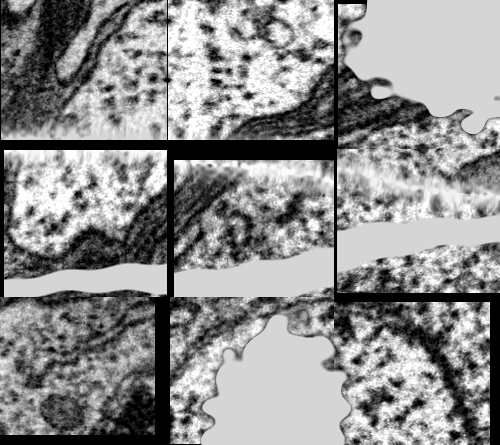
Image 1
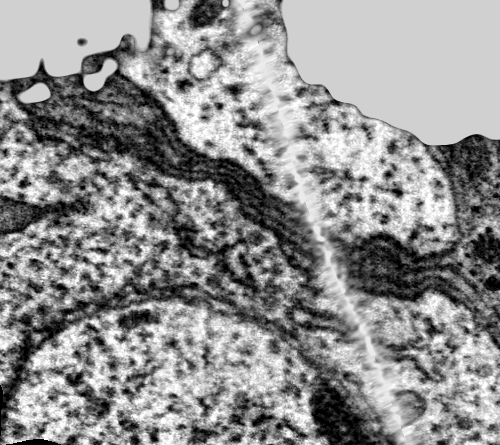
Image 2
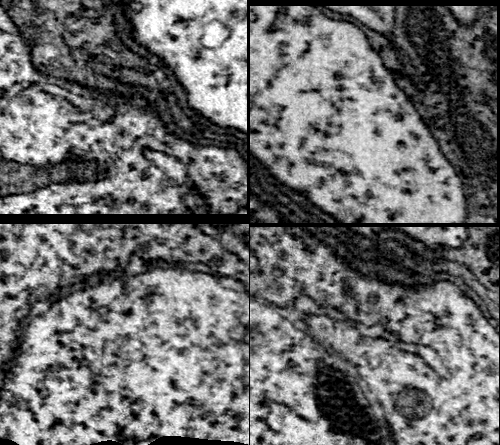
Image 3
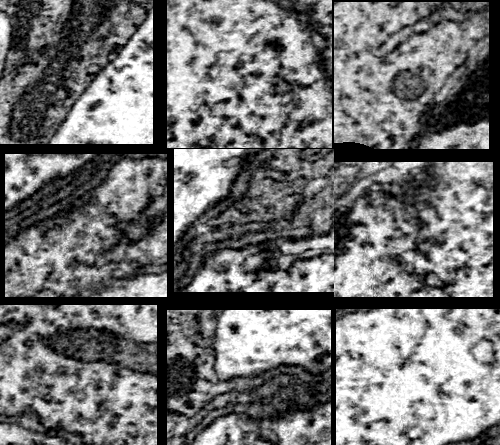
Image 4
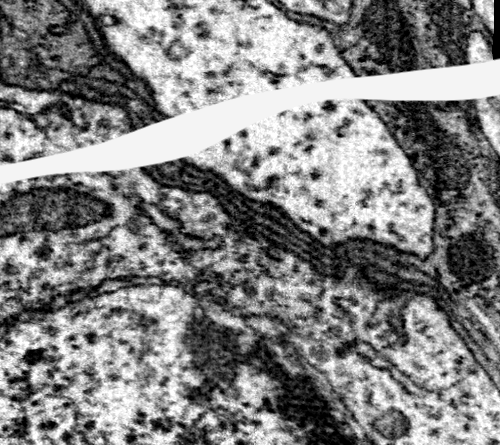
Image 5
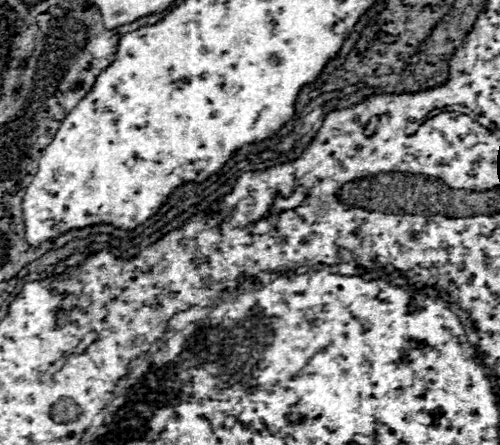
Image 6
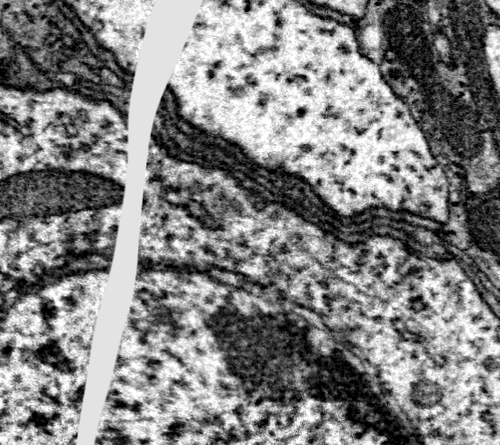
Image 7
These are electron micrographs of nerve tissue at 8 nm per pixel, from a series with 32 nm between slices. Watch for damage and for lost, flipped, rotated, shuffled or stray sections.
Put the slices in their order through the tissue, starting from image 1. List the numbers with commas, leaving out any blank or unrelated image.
1, 2, 3, 4, 5, 6, 7

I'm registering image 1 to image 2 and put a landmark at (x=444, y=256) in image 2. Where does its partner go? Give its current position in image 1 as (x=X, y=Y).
(x=27, y=251)

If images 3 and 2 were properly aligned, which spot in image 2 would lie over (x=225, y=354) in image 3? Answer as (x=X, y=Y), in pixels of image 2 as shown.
(x=223, y=376)

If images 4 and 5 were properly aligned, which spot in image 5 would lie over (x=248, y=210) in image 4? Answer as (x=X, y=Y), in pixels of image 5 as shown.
(x=81, y=66)

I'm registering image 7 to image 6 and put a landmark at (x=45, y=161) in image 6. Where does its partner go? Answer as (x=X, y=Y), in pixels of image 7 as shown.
(x=423, y=143)

